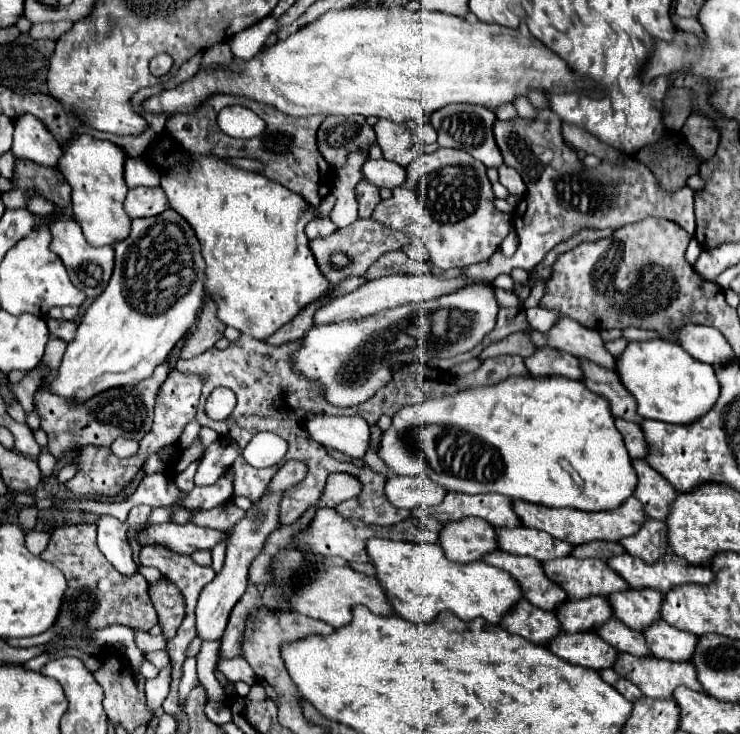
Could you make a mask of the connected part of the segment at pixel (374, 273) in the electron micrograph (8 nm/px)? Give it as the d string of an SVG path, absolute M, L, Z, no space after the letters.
M392 251L392 253L384 253L366 273L368 279L376 279L382 275L390 275L390 273L402 273L402 275L416 275L416 273L428 273L428 263L416 261L408 255L404 255L402 251Z

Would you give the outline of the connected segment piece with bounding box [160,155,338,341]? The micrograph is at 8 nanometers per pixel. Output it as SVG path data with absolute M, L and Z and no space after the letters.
M212 155L192 157L186 167L176 167L172 173L162 173L160 187L164 189L170 207L190 223L202 245L202 257L206 261L206 293L216 303L218 319L224 325L236 327L240 333L264 341L282 325L290 323L308 305L338 295L336 285L330 283L318 269L304 233L308 221L330 215L336 203L332 193L324 197L324 203L318 209L320 213L314 215L314 209L310 209L310 205L306 207L304 199L294 191L278 185L276 181L266 181L260 173L230 169L226 159Z

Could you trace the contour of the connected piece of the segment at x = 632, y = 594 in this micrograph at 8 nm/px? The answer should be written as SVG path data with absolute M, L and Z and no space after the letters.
M628 589L614 593L608 599L614 609L614 617L618 617L630 629L642 631L660 619L662 593L658 593L656 589Z

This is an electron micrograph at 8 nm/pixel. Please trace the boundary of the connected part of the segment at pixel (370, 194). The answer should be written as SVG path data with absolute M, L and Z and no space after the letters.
M362 179L356 187L356 195L358 195L358 217L370 217L374 207L380 203L378 187Z

